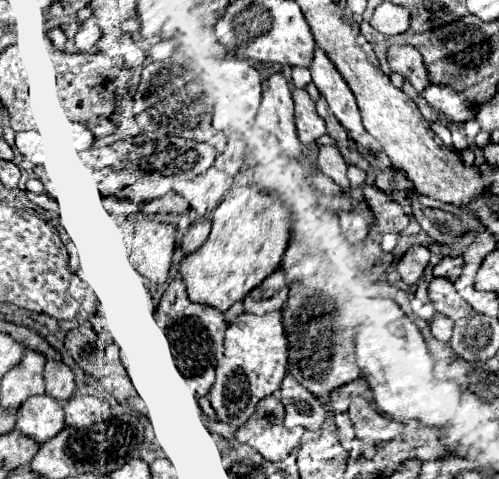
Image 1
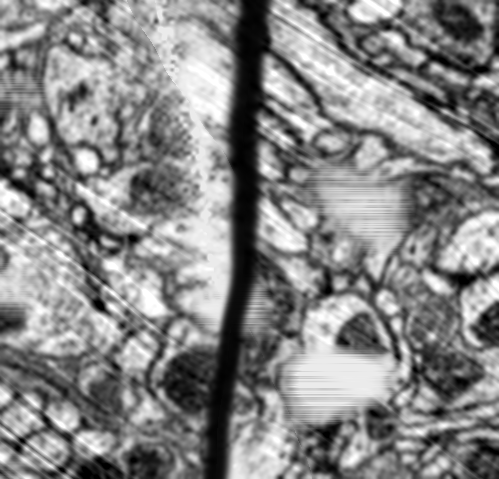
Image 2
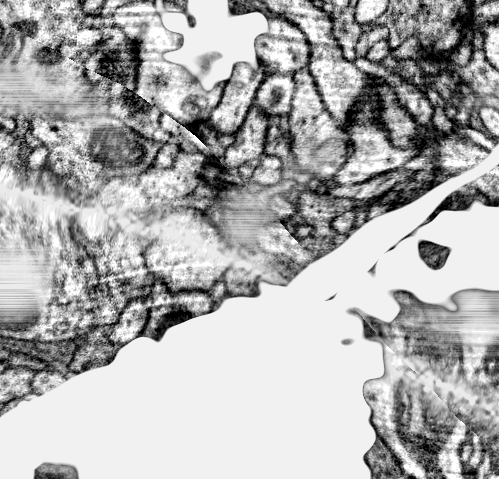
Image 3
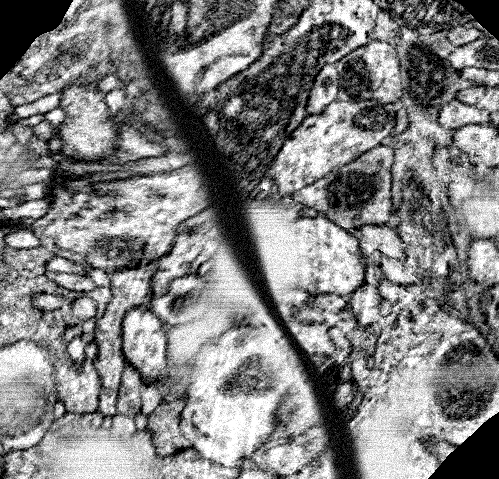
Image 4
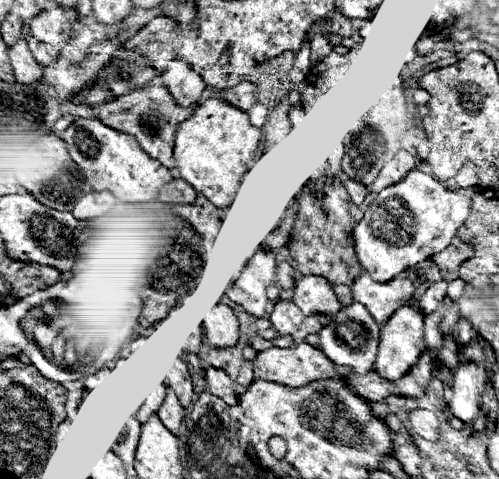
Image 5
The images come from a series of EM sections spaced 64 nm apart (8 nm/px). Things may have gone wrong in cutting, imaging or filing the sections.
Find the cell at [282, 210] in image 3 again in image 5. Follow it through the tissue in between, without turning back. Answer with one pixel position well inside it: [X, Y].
[263, 329]

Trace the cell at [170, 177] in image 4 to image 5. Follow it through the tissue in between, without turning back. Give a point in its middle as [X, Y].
[329, 436]

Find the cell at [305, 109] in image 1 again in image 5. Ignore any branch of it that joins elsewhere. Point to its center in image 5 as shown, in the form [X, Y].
[313, 296]

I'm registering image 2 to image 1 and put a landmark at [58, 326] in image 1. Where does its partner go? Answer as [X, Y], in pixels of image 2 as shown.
[67, 360]

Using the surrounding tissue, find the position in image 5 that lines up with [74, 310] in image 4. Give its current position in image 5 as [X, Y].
[432, 433]

